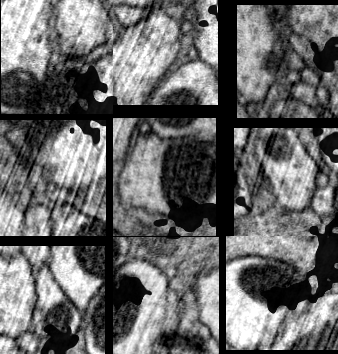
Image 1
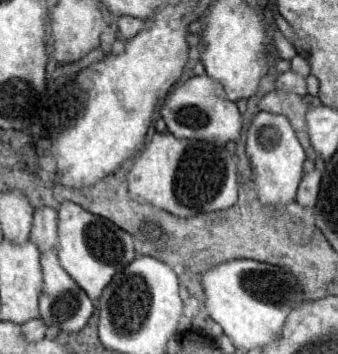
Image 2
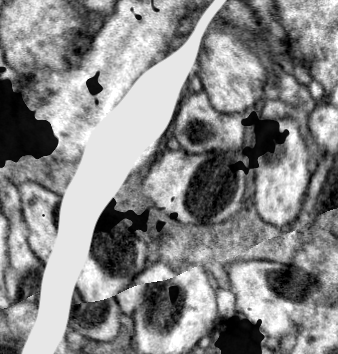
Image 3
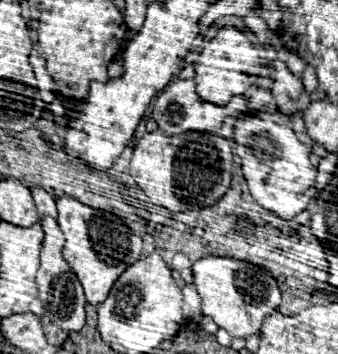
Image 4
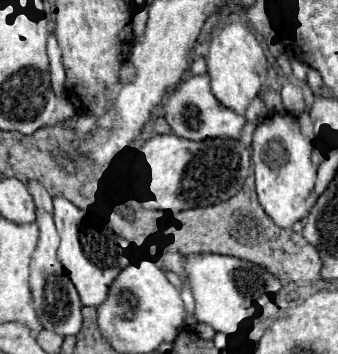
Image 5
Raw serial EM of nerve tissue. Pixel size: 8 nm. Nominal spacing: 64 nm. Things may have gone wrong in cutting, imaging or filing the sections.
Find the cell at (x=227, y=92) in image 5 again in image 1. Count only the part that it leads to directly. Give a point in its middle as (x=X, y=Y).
(x=247, y=55)

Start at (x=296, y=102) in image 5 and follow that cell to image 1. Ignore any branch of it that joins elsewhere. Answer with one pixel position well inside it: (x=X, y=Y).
(x=303, y=92)

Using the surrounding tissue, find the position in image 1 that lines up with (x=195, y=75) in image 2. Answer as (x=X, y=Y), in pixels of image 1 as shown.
(x=188, y=61)

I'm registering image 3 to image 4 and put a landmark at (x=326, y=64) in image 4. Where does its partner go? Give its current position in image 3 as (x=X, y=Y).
(x=332, y=77)

